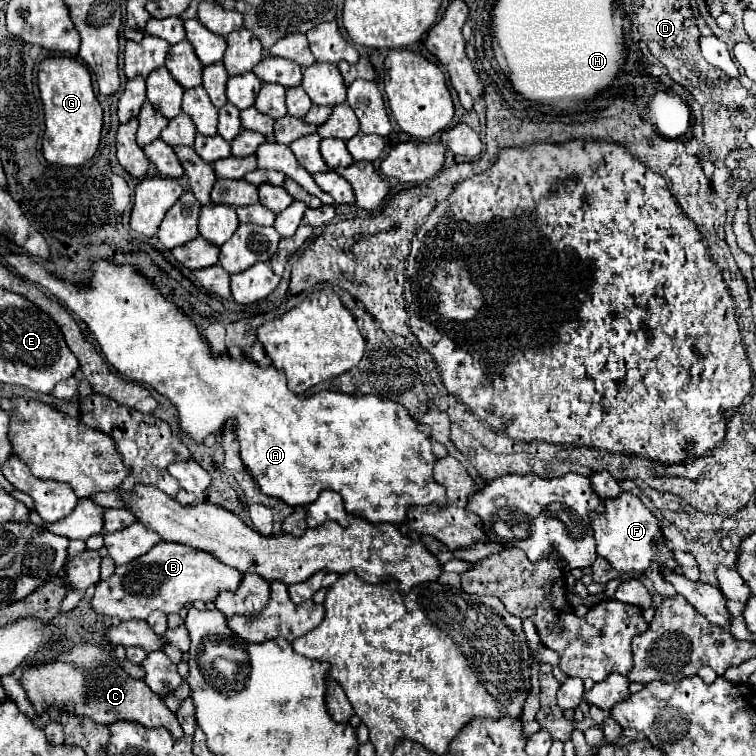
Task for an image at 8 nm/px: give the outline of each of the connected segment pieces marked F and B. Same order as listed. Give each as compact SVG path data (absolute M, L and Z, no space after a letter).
M622 492L620 496L604 498L602 502L604 502L604 512L602 514L594 512L590 522L594 528L594 540L596 540L598 554L606 558L614 570L644 574L650 562L658 562L660 568L678 570L672 550L668 550L664 544L660 522L654 518L654 514L648 510L648 506L638 496L634 496L632 492Z
M162 540L142 558L136 558L126 566L116 566L114 574L108 580L100 580L90 604L92 610L100 616L118 620L146 620L154 610L172 614L180 612L194 600L212 602L222 590L236 590L240 586L240 580L242 572L222 564L212 554L186 544L172 544Z

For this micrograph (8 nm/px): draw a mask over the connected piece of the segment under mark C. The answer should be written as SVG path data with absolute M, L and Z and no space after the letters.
M76 644L72 652L60 654L56 662L26 666L20 676L20 684L28 694L28 700L34 704L38 714L44 714L48 708L62 708L66 714L88 716L94 722L112 724L116 720L142 722L146 728L166 726L174 738L182 736L182 728L176 716L164 706L162 698L154 694L146 682L130 678L118 664L112 660L98 644Z

